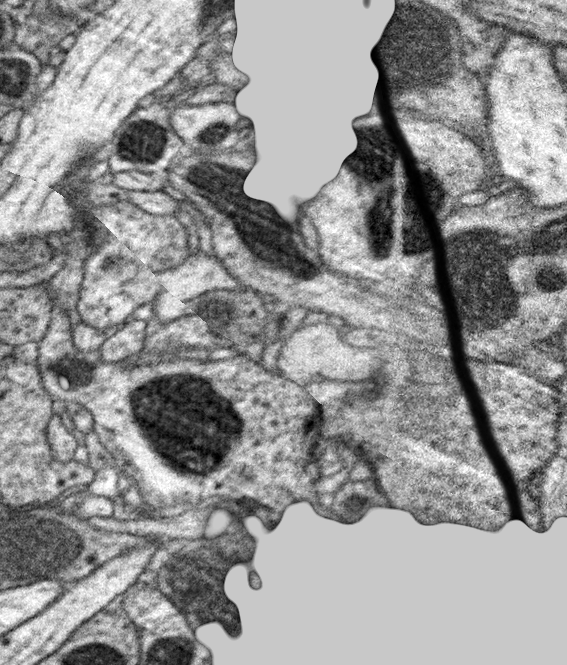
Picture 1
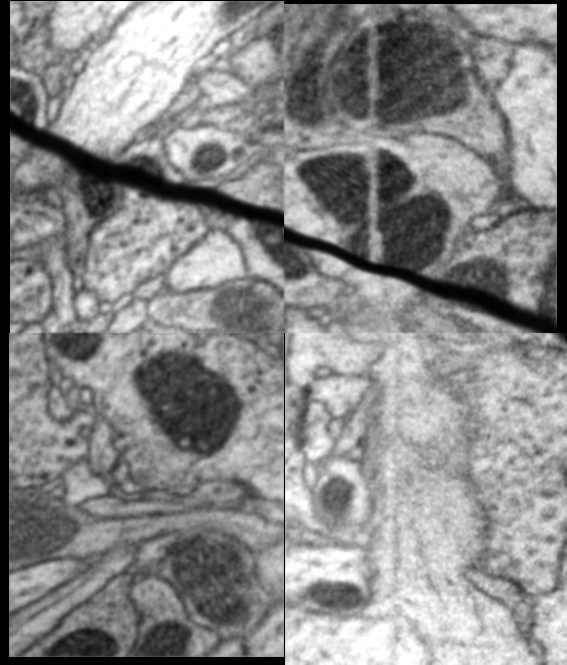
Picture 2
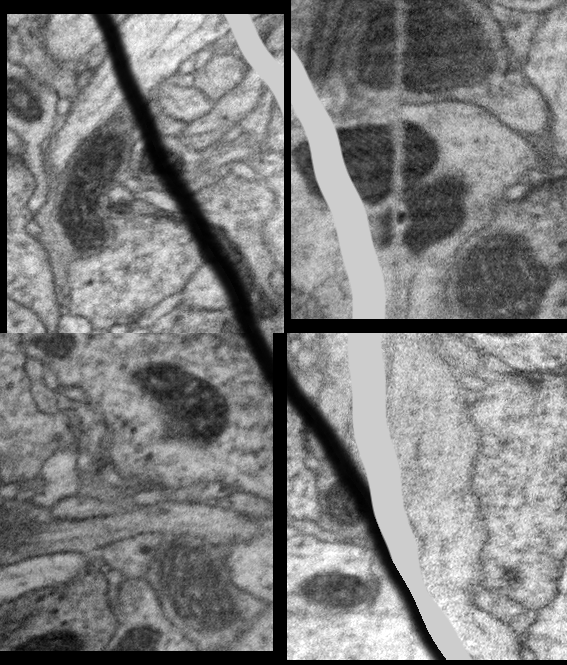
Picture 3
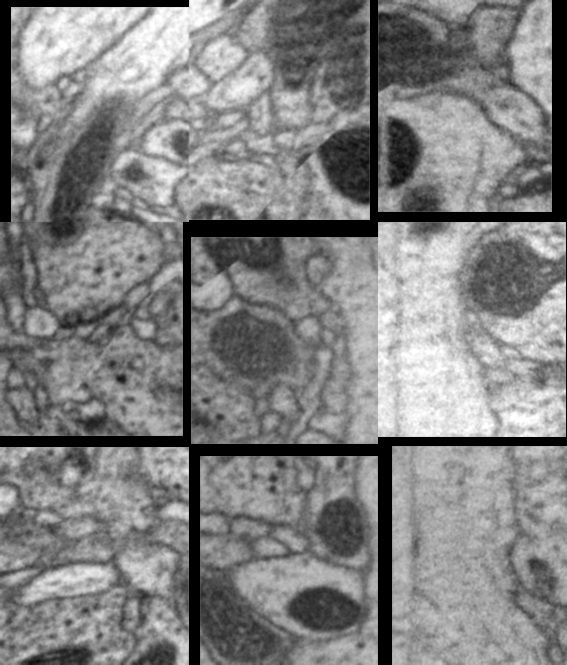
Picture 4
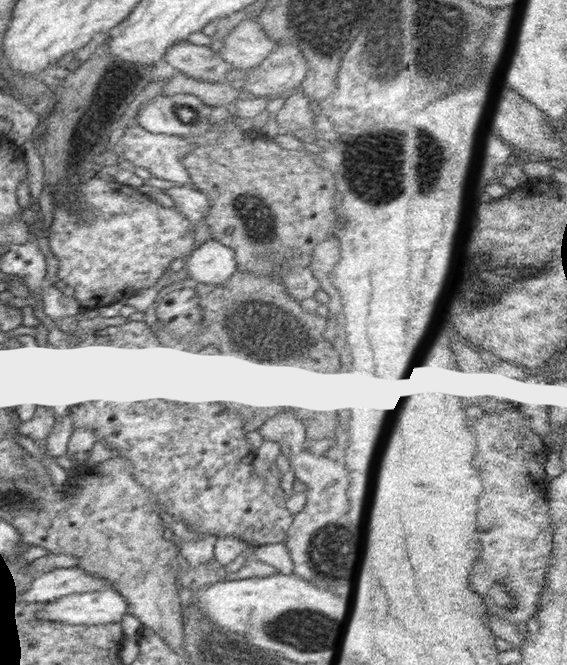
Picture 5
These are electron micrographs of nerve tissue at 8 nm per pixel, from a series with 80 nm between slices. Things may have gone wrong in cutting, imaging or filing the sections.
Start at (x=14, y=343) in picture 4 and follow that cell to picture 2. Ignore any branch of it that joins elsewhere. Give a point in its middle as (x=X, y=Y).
(x=23, y=286)

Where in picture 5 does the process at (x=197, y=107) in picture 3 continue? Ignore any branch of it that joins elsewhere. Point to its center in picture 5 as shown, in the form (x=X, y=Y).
(x=198, y=61)

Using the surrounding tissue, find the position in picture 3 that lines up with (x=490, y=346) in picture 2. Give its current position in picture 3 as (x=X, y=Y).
(x=480, y=366)

